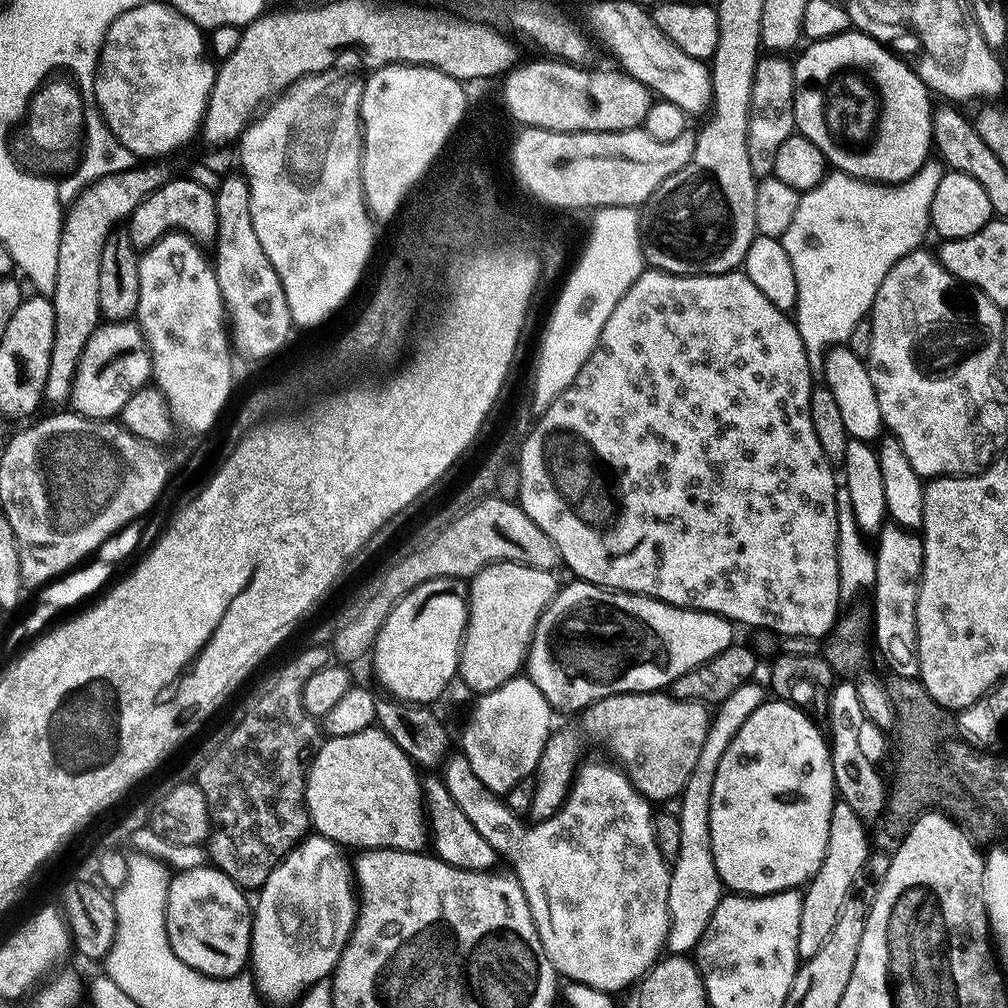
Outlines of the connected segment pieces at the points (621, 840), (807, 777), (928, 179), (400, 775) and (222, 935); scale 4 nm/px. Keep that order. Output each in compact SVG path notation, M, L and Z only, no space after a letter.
M467 755L455 756L442 770L444 785L466 818L474 822L474 830L478 830L478 834L482 834L482 838L486 838L501 857L512 859L516 867L514 875L530 902L542 946L557 973L565 981L585 984L609 994L617 994L641 981L656 966L666 948L671 929L672 873L659 852L653 805L636 789L627 771L615 763L585 763L577 771L561 812L549 820L533 823L533 828L527 828L525 821L513 814L507 803L489 790L478 774L474 774Z
M765 703L758 711L751 714L749 720L726 750L718 767L717 781L714 782L713 804L710 806L710 834L713 835L713 858L723 887L729 893L738 896L773 896L779 892L800 890L812 880L826 858L826 846L830 846L830 822L838 803L836 775L832 765L832 749L829 741L812 725L812 720L804 712L799 712L792 704Z
M930 162L914 179L895 186L869 184L867 180L855 180L853 176L832 174L824 179L817 188L801 195L798 214L794 214L794 223L790 226L790 230L786 230L786 234L782 237L782 243L786 254L790 254L790 262L794 262L794 274L798 278L798 302L794 309L794 323L796 329L802 334L804 345L808 347L809 353L816 354L816 352L822 352L824 354L837 346L847 345L856 330L860 328L865 318L871 313L872 303L876 301L878 290L885 278L890 274L890 270L894 270L894 266L898 261L904 260L906 257L911 256L913 252L919 252L925 247L924 239L930 236L932 232L934 194L938 190L938 186L942 186L942 178L945 174L945 165L940 162Z
M376 726L353 736L336 734L331 738L328 745L325 743L319 749L320 753L315 753L308 770L308 813L315 835L324 836L348 850L393 848L424 852L430 844L430 828L426 823L426 793L417 765Z
M215 866L208 868L188 868L171 877L168 885L168 909L166 910L166 926L170 946L190 970L198 970L200 976L209 976L211 980L235 980L249 967L252 952L252 922L254 908L242 889Z

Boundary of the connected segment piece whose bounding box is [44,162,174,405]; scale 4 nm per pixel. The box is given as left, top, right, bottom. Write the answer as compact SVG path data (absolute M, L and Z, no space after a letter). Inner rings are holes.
M148 162L126 173L114 174L101 180L90 183L88 189L76 200L73 208L69 207L64 222L64 233L58 250L58 278L56 290L51 293L50 299L56 311L56 333L54 334L53 358L50 362L49 381L46 382L44 399L48 404L67 405L72 398L72 387L76 381L76 371L80 365L80 358L90 338L101 327L102 317L99 308L99 275L102 274L102 256L106 250L107 242L123 222L131 221L132 215L138 211L158 189L164 187L173 179L174 172L167 168L164 162Z

